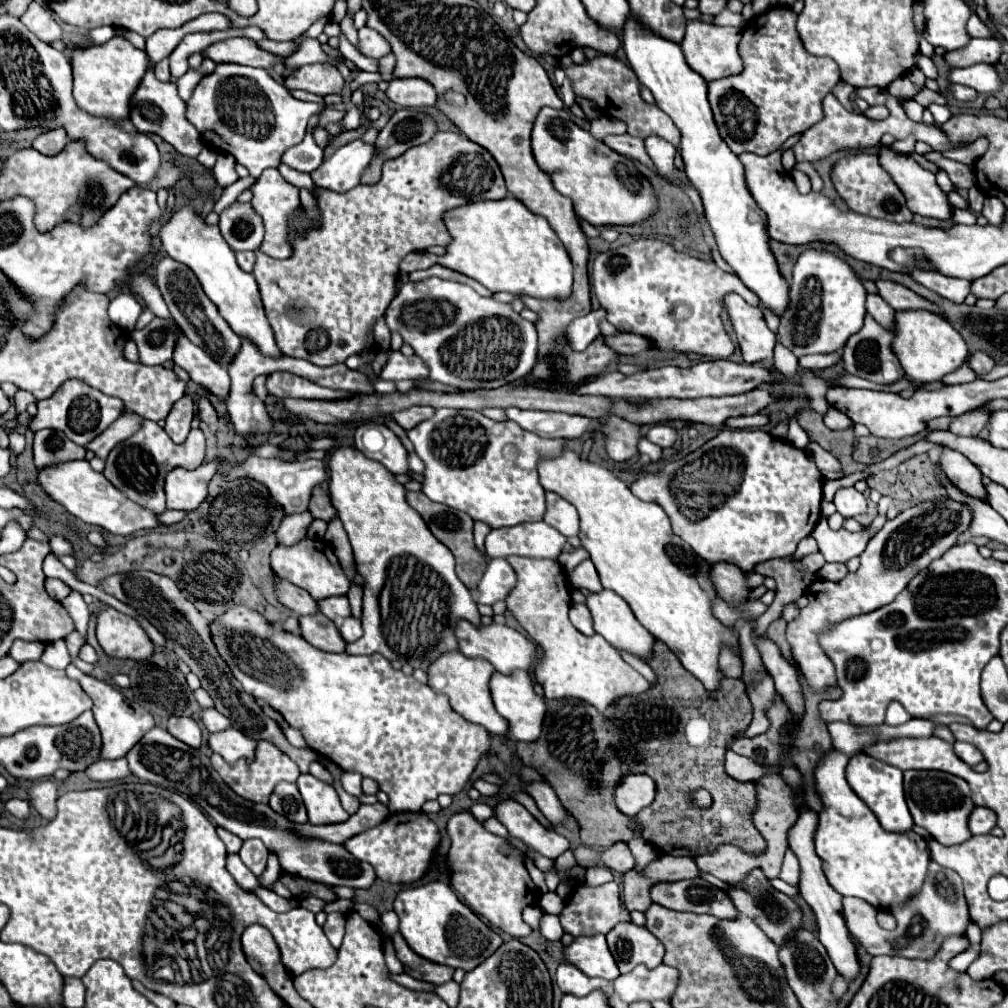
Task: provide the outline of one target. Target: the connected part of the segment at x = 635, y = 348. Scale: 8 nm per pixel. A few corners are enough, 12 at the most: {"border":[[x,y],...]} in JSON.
{"border":[[618,333],[606,337],[612,349],[636,355],[652,349],[642,335]]}

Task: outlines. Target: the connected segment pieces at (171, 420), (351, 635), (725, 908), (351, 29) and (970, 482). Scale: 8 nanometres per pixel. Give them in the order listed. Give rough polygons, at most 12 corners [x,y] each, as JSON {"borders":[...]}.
{"borders":[[[186,395],[172,407],[164,431],[174,443],[190,433],[194,401]],[[352,615],[340,625],[346,643],[360,639],[362,623]],[[702,877],[650,887],[674,911],[738,919],[730,895]],[[354,13],[342,19],[340,29],[358,45],[358,31],[354,27]],[[944,447],[940,465],[970,497],[988,499],[980,469]]]}

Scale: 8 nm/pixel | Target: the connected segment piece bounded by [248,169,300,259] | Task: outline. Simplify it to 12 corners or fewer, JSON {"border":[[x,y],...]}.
{"border":[[278,169],[254,185],[252,205],[264,219],[260,249],[286,259],[288,217],[300,207],[298,189]]}

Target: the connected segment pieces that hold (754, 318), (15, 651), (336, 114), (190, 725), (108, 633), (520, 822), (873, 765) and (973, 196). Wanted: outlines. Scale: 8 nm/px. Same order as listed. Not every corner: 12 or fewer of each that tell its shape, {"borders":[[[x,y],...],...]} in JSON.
{"borders":[[[736,293],[722,307],[744,361],[772,359],[776,339],[760,307]],[[16,639],[8,651],[18,663],[36,661],[44,651],[42,643]],[[329,106],[320,113],[318,127],[342,121],[344,111]],[[172,715],[168,731],[190,747],[200,747],[202,733],[192,717]],[[112,607],[98,615],[96,639],[110,657],[148,659],[140,623]],[[514,799],[496,803],[496,819],[530,853],[556,859],[570,843],[544,829]],[[866,753],[846,781],[892,833],[912,831],[902,771]],[[977,186],[968,191],[972,211],[982,211],[985,195]]]}

